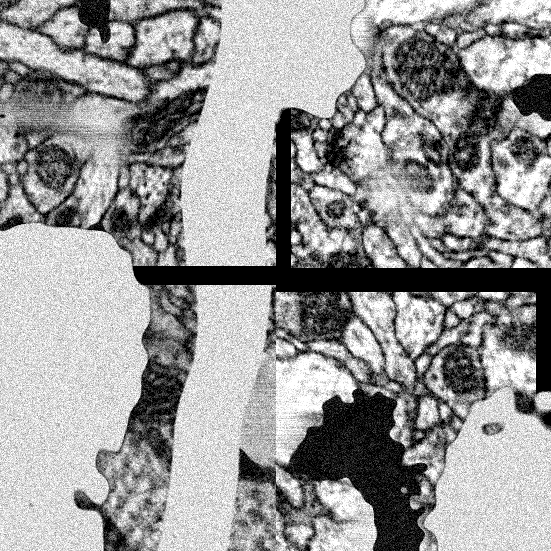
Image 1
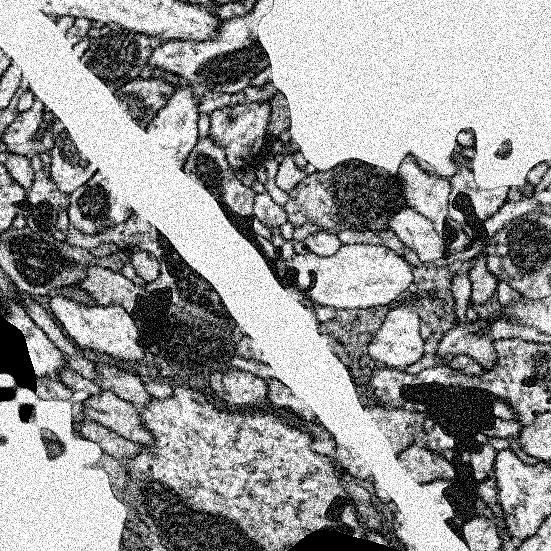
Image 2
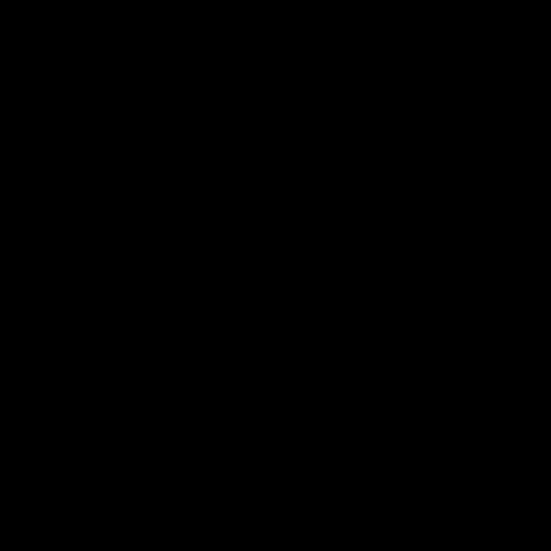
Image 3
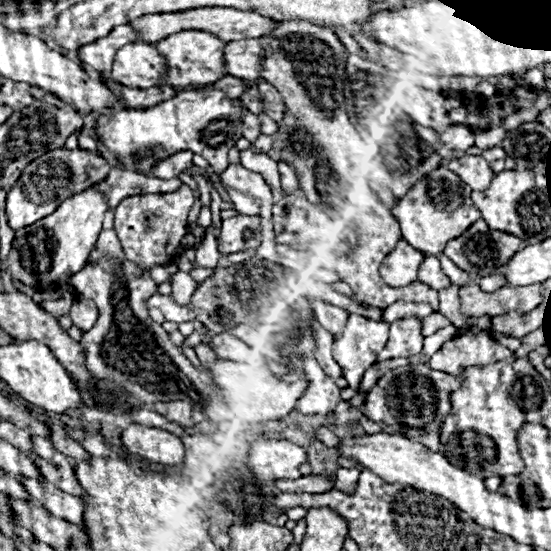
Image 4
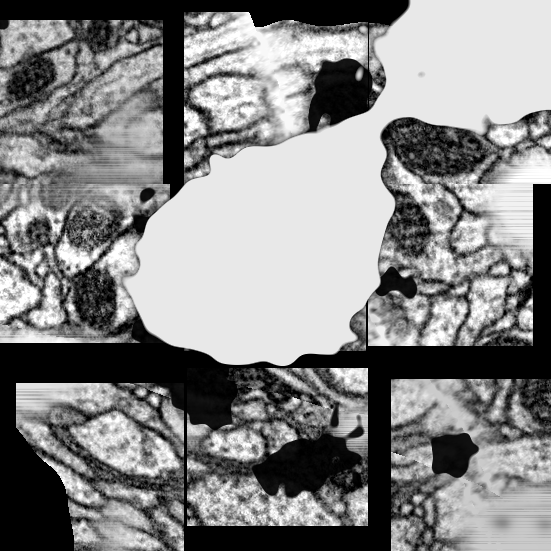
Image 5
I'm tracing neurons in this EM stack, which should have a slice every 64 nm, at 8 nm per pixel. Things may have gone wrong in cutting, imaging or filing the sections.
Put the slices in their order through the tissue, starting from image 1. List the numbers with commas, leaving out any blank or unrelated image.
1, 2, 4, 5

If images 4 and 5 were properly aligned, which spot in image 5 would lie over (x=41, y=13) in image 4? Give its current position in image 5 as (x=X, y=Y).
(x=42, y=105)

